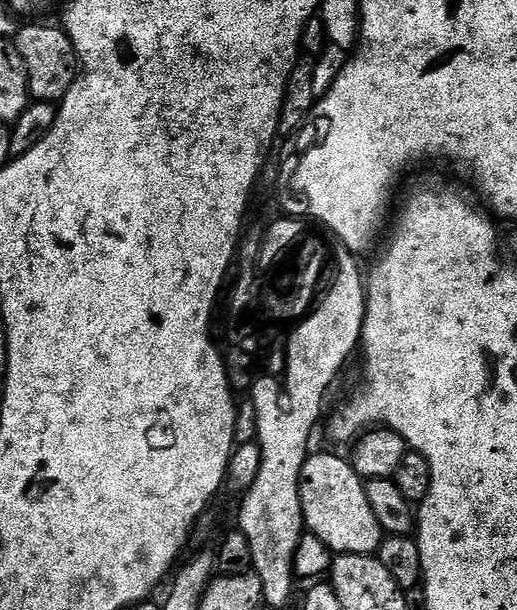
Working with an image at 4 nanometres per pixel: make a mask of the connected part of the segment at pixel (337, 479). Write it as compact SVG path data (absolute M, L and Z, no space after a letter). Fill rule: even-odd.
M312 452L299 476L299 498L303 508L303 524L321 543L330 547L332 554L352 553L353 555L375 555L385 540L383 528L373 515L373 507L367 498L364 478L356 473L350 460L334 457L331 453Z

